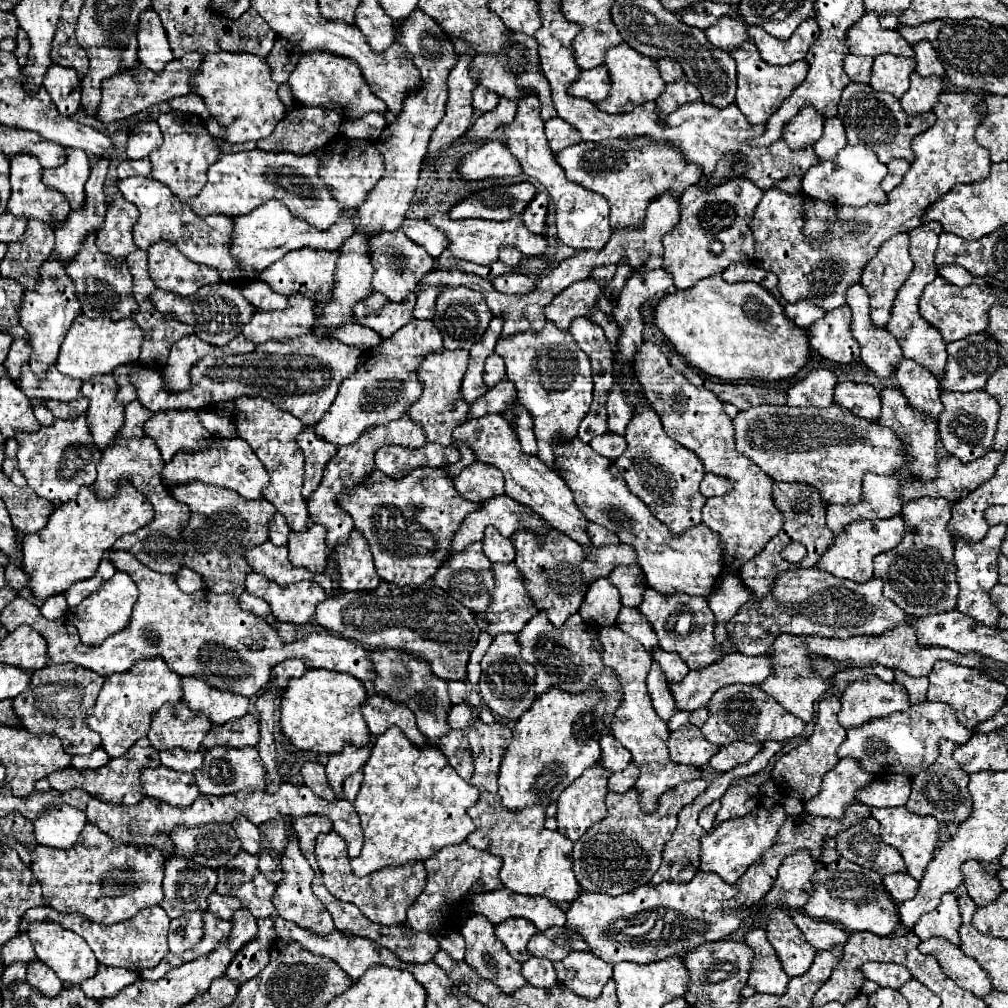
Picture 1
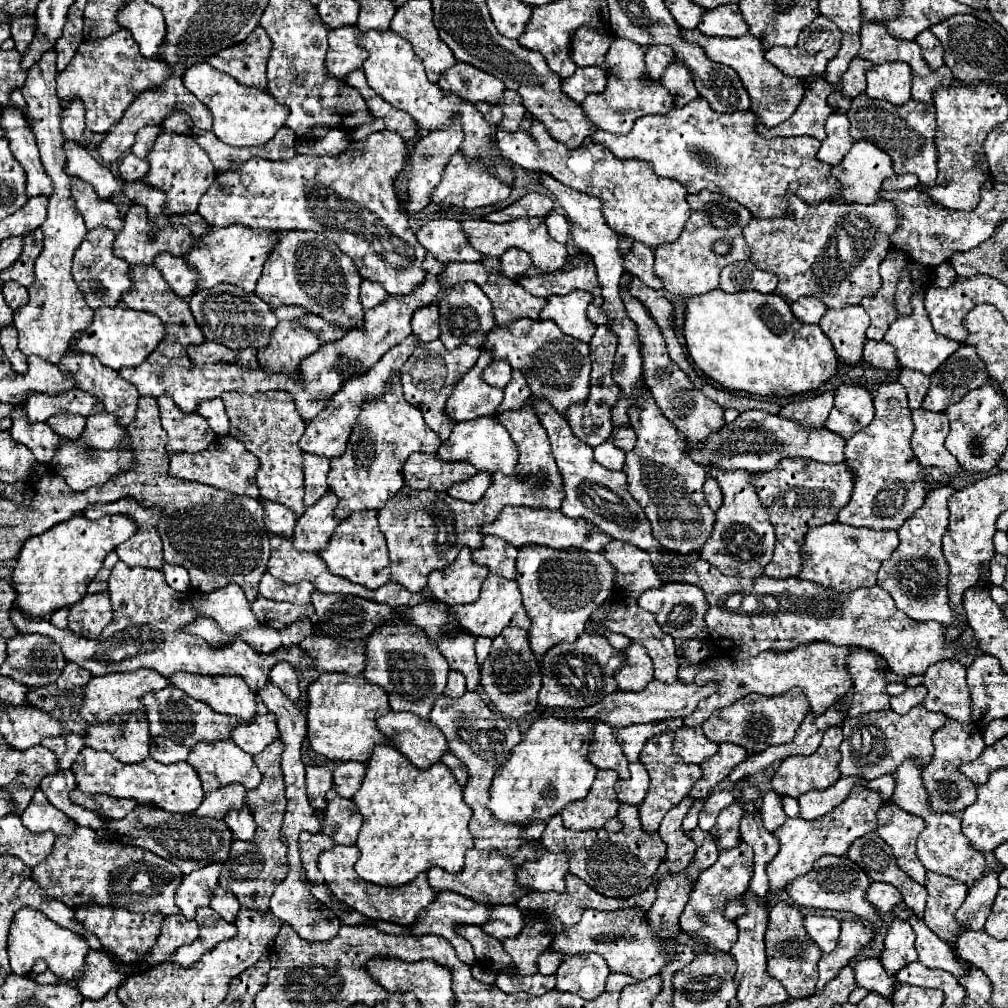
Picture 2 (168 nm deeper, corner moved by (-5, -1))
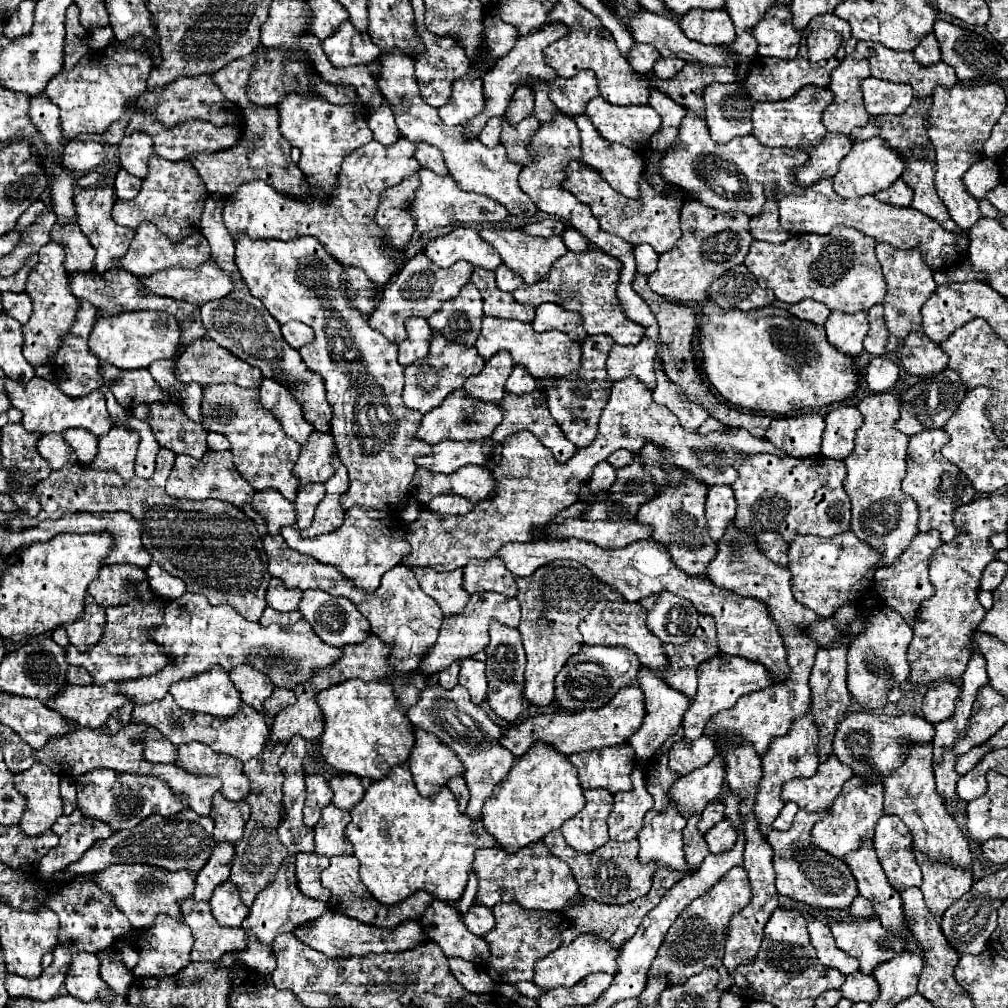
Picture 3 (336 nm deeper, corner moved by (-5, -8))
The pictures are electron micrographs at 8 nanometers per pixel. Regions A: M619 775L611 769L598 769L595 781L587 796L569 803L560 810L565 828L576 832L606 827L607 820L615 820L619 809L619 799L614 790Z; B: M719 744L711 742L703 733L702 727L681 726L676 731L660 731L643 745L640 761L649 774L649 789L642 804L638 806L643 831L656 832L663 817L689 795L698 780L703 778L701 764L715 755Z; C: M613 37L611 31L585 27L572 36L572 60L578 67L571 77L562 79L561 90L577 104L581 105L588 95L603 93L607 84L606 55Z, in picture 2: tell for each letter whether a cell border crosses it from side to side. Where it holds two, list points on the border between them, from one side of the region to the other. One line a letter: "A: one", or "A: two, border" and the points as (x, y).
A: one
B: two, border (674, 731), (671, 749), (687, 763), (698, 763), (700, 765)
C: two, border (578, 67), (595, 64), (605, 70)

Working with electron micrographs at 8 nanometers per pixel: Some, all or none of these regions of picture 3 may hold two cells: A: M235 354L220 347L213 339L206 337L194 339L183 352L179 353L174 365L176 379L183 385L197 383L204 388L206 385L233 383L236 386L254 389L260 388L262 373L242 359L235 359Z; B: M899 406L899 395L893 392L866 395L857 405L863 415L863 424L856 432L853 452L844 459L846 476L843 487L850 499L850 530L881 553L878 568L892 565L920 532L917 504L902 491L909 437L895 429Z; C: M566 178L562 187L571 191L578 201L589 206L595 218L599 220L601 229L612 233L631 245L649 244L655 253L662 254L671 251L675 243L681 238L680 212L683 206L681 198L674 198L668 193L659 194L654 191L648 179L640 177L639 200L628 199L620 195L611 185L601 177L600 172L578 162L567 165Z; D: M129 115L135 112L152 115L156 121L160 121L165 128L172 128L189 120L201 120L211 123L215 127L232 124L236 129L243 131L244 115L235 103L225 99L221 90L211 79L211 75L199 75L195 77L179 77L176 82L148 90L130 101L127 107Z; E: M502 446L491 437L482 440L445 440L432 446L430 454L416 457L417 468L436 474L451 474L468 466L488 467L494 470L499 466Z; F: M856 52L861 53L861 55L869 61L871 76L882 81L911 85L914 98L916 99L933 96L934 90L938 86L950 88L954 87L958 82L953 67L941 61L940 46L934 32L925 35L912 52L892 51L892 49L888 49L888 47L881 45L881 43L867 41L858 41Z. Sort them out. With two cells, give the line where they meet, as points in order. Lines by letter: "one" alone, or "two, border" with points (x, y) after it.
A: one
B: one
C: one
D: one
E: one
F: two, border (912, 52), (913, 56), (923, 65), (940, 61)

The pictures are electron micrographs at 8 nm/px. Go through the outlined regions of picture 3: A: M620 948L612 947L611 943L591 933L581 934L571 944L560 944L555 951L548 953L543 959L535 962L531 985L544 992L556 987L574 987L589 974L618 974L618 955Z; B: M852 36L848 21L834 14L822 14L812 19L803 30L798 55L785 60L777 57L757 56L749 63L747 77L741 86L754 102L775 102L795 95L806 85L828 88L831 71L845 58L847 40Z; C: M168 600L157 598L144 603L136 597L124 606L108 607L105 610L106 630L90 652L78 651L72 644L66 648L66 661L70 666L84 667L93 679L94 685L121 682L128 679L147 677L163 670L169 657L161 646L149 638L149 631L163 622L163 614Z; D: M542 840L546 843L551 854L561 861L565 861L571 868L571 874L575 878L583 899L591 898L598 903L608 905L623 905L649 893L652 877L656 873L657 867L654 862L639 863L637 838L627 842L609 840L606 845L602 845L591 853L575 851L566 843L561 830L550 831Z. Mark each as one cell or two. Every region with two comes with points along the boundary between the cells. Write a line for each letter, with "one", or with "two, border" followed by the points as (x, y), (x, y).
A: one
B: one
C: one
D: one

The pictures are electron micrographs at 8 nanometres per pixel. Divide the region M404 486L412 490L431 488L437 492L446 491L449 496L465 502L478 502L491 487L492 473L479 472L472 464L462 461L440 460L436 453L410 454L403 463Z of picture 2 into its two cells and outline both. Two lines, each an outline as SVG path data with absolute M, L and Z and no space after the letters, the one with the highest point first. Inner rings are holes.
M436 453L410 454L403 463L404 486L412 490L431 488L437 492L461 481L467 481L478 470L472 464L462 461L440 460Z
M476 472L471 479L455 483L447 489L449 496L465 502L478 502L491 487L492 473Z

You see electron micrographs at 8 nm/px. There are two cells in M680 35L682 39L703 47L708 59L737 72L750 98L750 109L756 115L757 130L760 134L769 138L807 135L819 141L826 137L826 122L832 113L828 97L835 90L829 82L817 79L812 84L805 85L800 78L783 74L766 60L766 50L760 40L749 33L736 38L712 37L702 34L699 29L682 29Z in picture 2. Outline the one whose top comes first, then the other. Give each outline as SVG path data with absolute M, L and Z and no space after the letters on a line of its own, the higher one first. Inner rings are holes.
M682 29L680 35L682 35L682 39L703 47L708 59L731 67L737 72L750 98L751 112L756 115L756 119L760 120L765 128L775 127L788 120L805 95L804 81L783 74L775 65L769 63L765 58L766 50L760 44L760 40L755 39L755 36L749 33L736 38L712 37L702 34L699 29Z
M815 80L806 85L805 95L788 120L775 127L765 128L763 123L756 119L757 130L769 138L807 135L822 141L826 137L827 118L832 113L828 97L834 90L834 86L826 80Z

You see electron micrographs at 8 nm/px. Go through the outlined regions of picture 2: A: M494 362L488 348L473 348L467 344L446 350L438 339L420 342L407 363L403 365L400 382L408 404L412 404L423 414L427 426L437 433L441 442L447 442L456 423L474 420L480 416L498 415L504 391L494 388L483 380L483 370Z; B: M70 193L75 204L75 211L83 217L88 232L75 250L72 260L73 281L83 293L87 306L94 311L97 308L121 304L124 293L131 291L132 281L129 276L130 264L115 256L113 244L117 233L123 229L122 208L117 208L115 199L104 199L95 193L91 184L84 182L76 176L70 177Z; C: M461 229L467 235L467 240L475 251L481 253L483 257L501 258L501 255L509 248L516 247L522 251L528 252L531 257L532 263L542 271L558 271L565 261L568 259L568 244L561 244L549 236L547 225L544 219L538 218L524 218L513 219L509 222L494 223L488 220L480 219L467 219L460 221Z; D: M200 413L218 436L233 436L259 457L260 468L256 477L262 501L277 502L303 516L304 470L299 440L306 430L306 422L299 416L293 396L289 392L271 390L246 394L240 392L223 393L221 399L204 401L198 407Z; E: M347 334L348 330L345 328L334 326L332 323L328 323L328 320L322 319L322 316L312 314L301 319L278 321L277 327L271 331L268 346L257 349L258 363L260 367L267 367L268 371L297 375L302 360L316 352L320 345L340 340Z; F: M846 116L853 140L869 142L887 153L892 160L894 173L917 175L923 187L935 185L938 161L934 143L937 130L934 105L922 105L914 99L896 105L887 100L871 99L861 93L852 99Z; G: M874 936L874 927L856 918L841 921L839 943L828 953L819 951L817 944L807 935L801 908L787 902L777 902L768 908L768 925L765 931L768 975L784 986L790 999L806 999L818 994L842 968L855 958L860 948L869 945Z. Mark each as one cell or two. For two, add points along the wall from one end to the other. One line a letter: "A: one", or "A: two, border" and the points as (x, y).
A: two, border (480, 349), (476, 361), (458, 380), (443, 405), (443, 409), (456, 422)
B: two, border (88, 230), (97, 226), (105, 226), (116, 233)
C: one
D: two, border (219, 399), (223, 402), (224, 410), (229, 420), (230, 433)
E: two, border (299, 320), (315, 333), (320, 344)
F: one
G: two, border (822, 953), (817, 960), (817, 981), (814, 992)

